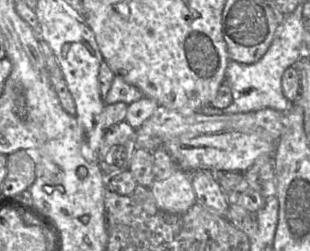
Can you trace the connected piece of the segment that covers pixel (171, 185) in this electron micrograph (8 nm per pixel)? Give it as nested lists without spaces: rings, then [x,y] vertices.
[[[178,168],[168,178],[154,180],[149,189],[158,208],[167,213],[183,214],[197,203],[190,173]]]

